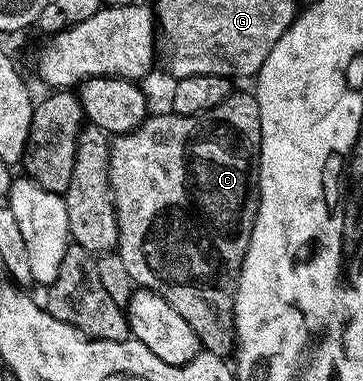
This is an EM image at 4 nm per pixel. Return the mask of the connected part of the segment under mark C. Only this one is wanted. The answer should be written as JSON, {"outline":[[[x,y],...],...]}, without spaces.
{"outline":[[[233,91],[231,96],[214,106],[206,109],[205,112],[199,112],[193,116],[178,116],[175,114],[167,114],[168,116],[149,115],[140,125],[133,128],[130,132],[121,132],[111,141],[108,149],[108,190],[112,194],[112,207],[116,214],[116,248],[118,255],[122,258],[125,270],[132,275],[133,281],[139,285],[145,286],[157,292],[162,298],[166,298],[166,302],[170,302],[174,306],[174,310],[178,310],[178,314],[182,314],[182,318],[186,318],[186,322],[190,322],[190,330],[194,330],[197,340],[200,341],[203,351],[212,352],[216,356],[227,357],[234,348],[234,293],[236,290],[236,273],[239,272],[241,264],[244,262],[244,251],[248,249],[248,239],[252,233],[252,217],[254,215],[254,177],[257,175],[260,166],[260,139],[262,138],[262,122],[260,121],[260,111],[258,110],[258,102],[255,95],[251,91],[240,92]]]}

